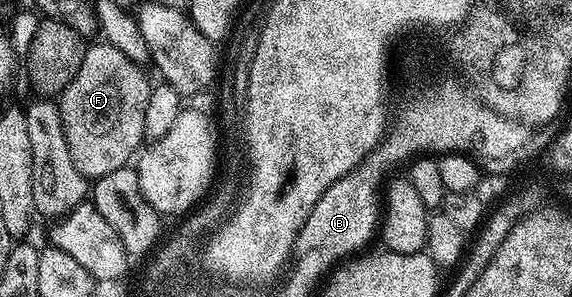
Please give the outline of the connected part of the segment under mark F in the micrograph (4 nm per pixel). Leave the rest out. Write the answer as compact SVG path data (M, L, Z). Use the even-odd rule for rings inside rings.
M105 43L92 44L85 46L80 69L57 102L72 163L87 179L127 168L135 160L146 137L144 111L148 111L152 88L152 81L146 78L147 70L128 59L124 51Z

